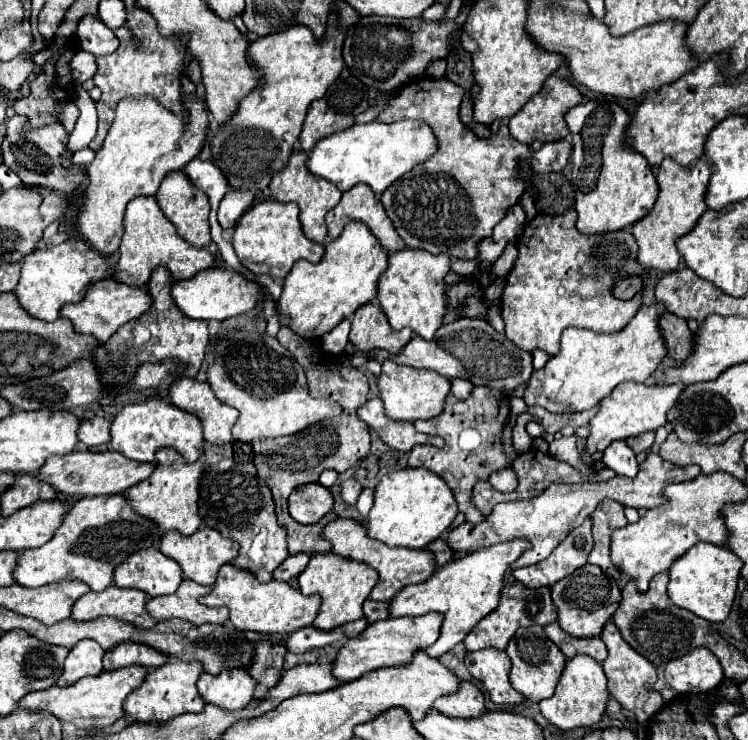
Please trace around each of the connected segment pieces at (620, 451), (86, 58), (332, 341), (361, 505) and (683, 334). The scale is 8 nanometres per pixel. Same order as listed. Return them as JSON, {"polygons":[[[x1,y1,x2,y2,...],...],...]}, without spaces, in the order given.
{"polygons":[[[613,441,603,451,603,463,609,469,613,469,617,475,625,475,625,477,635,477,639,471,639,463,635,459,635,453,625,441]],[[79,49,75,53,75,57,69,61,71,65,71,77,75,81,75,85,81,85,87,79,93,79,97,65,95,65,95,57,91,53,85,53,83,49]],[[349,319,341,321,333,331,329,331,329,333,325,333,325,335,321,337,323,349,325,349,325,351,331,349,331,355,341,355,343,349,345,349,345,345,349,343,350,329,351,321,349,321]],[[363,489,361,499,359,499,359,503,357,503,357,509,359,509,359,513,361,513,361,517,359,517,361,521,367,517,371,505,373,505,373,489]],[[667,313,661,317,659,325,663,329,663,337,665,337,667,349,669,349,667,363,669,365,683,363,693,353,693,333,689,331,687,321,673,313]]]}

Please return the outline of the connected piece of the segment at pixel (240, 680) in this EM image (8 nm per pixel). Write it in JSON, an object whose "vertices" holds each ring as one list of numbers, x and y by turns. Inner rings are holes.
{"vertices":[[235,667,223,669,219,675,203,673,197,687,205,703,213,703,223,709,241,709,253,699,257,681,249,675,249,669]]}

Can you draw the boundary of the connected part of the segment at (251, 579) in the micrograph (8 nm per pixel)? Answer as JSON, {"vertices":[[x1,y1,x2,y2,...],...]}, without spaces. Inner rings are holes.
{"vertices":[[225,565,219,571,217,583,209,595,201,599,207,607,229,607,229,619,241,631,255,631,255,633,293,633,297,629,313,625,315,617,319,615,321,597,309,595,305,597,293,585,289,587,287,581,269,581,261,583,253,573,247,569,239,569,235,565]]}

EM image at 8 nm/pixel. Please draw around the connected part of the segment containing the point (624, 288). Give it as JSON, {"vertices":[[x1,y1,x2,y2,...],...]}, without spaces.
{"vertices":[[633,277,633,279,625,279,625,281,619,281,615,285,615,295,619,295,619,299,631,299,641,287,641,279,639,277]]}

